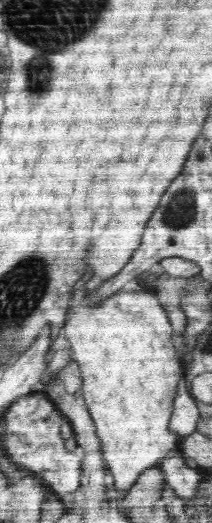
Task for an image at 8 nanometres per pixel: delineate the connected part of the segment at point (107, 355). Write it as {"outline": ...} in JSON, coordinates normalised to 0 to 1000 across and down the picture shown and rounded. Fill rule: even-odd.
{"outline":[[[420,526],[354,545],[335,572],[335,610],[307,618],[307,637],[344,667],[340,686],[373,696],[387,759],[443,805],[448,828],[467,832],[467,843],[486,843],[486,874],[505,874],[505,897],[524,897],[561,943],[599,946],[599,939],[684,897],[741,893],[750,881],[821,866],[835,855],[835,830],[797,826],[788,816],[821,788],[840,732],[873,723],[873,704],[825,675],[825,663],[778,663],[816,652],[816,625],[797,620],[778,593],[759,591],[741,564],[712,556],[561,556],[495,579],[420,587],[392,549],[410,537]]]}

